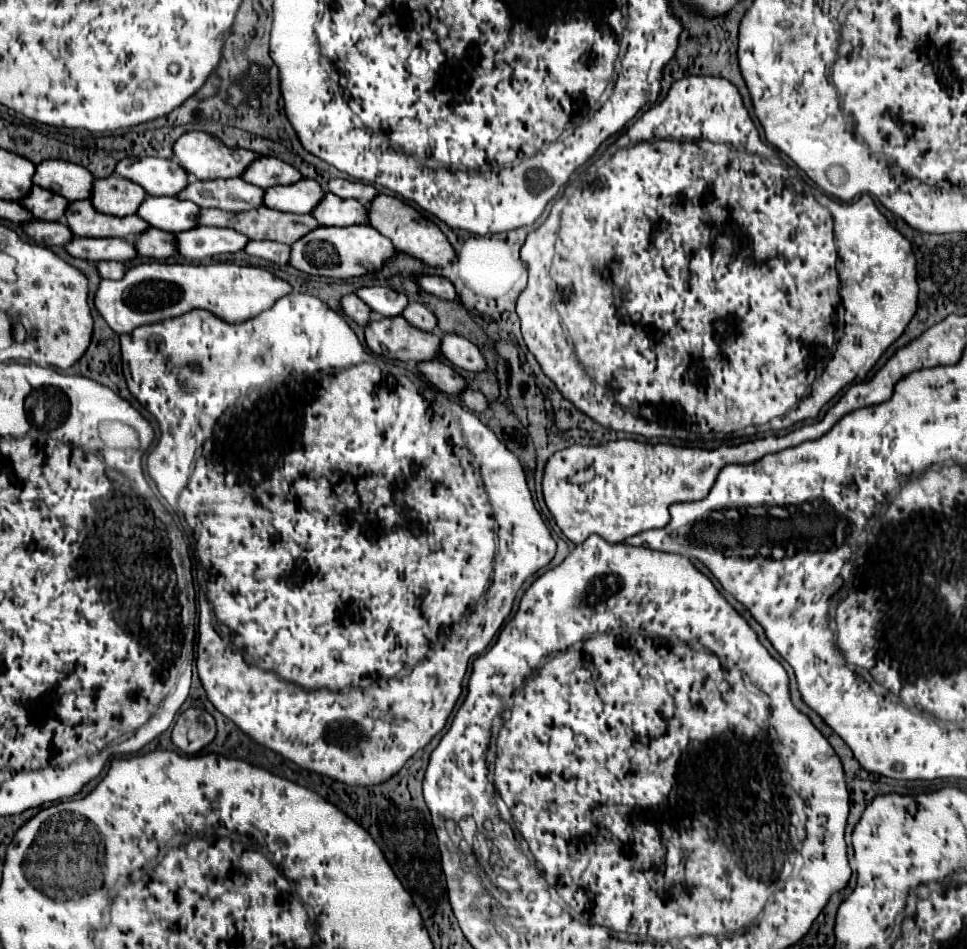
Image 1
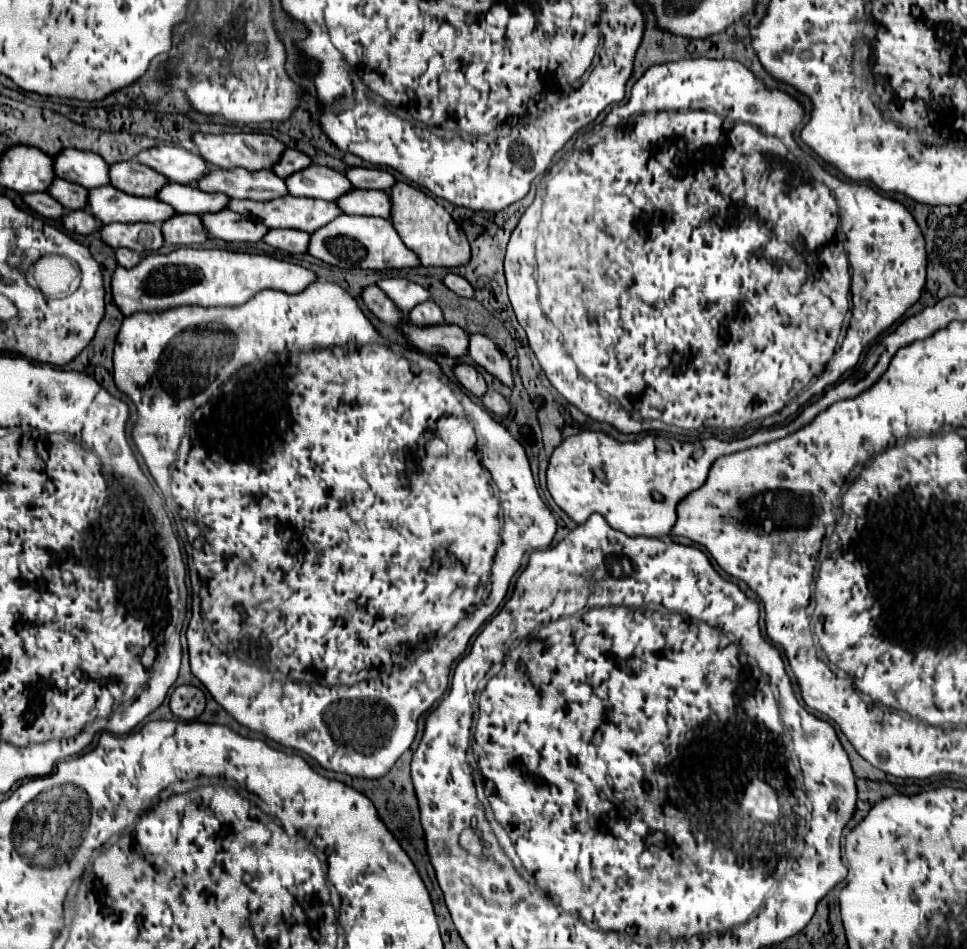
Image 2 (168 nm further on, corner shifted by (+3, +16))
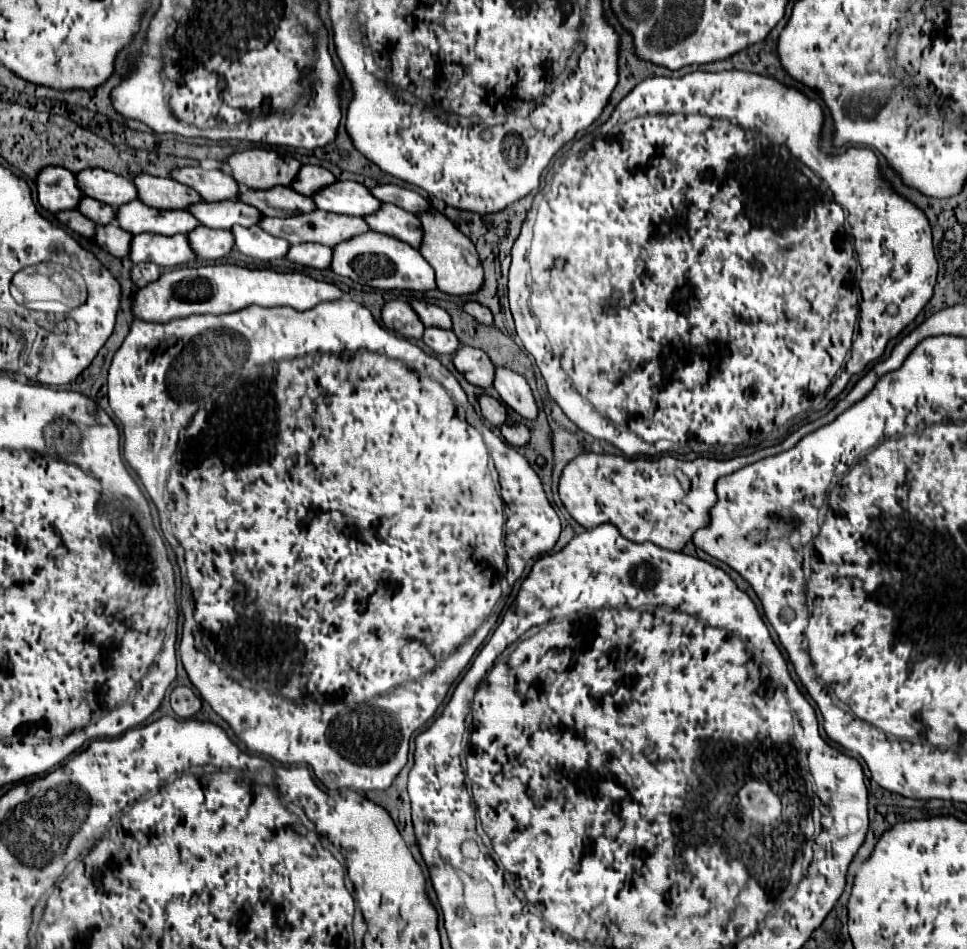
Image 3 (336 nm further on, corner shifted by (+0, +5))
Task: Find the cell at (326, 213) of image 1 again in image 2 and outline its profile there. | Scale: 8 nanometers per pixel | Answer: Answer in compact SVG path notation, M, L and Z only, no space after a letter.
M352 188L346 196L340 196L338 206L344 214L362 214L362 216L390 216L390 196L384 190L360 190Z

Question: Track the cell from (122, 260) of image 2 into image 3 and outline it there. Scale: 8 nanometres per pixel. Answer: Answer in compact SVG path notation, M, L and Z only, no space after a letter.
M137 263L131 271L131 277L133 277L133 283L141 289L161 277L161 267L157 267L155 263Z

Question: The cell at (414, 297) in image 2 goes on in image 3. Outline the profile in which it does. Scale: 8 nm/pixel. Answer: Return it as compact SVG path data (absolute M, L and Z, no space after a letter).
M411 301L411 307L415 309L415 313L419 315L419 319L423 321L425 327L451 329L451 317L445 309L431 305L431 303L423 303L423 301Z

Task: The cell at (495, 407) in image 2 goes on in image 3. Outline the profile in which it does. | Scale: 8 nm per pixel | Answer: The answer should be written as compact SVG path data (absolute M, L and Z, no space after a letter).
M507 421L507 423L501 427L501 433L503 433L503 437L507 439L507 443L513 445L513 447L523 447L523 445L529 443L529 427L523 425L523 423Z

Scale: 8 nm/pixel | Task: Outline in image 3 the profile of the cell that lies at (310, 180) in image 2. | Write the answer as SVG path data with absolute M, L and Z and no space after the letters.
M337 181L313 195L319 209L339 215L365 217L379 211L381 201L373 197L371 189L357 181Z

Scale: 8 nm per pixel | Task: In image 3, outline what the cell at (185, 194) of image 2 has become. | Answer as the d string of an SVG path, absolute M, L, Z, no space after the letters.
M241 199L217 201L217 203L201 201L193 207L189 207L189 211L205 227L211 227L211 229L233 229L235 225L253 227L261 219L261 213L257 213L257 209L253 205L247 205Z

